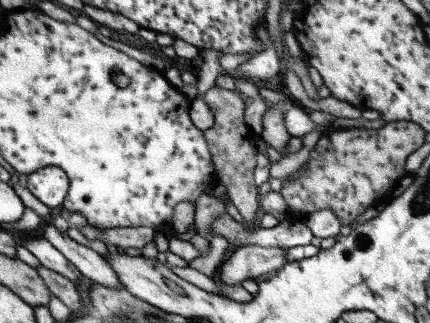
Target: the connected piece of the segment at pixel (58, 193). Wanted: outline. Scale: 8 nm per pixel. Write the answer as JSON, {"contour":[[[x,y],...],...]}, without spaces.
{"contour":[[[46,166],[32,174],[26,174],[26,190],[46,208],[56,208],[62,204],[66,196],[68,180],[62,168]]]}

